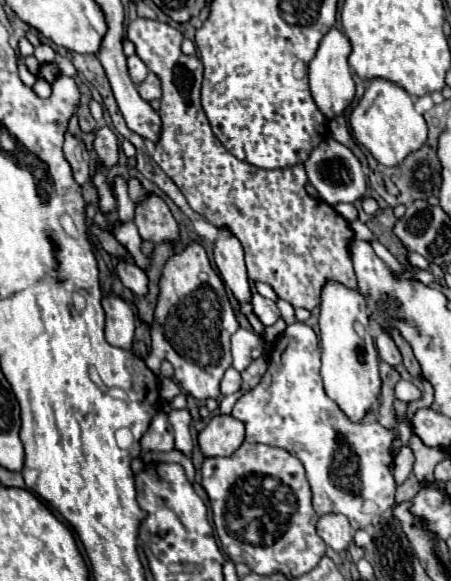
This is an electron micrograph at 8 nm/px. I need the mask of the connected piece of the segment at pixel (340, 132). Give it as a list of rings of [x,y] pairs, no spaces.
[[[337,117],[337,119],[329,121],[329,135],[331,135],[335,141],[343,143],[347,149],[351,149],[351,153],[365,165],[367,159],[365,159],[363,151],[359,149],[359,145],[353,141],[353,137],[351,137],[351,133],[349,133],[349,129],[347,129],[347,121],[345,121],[343,117]]]

